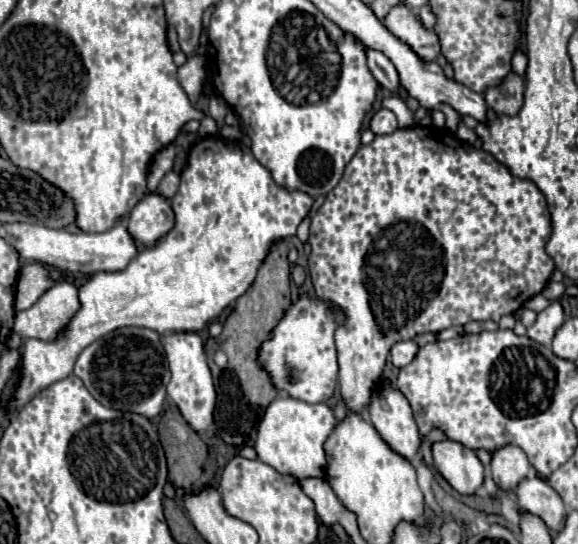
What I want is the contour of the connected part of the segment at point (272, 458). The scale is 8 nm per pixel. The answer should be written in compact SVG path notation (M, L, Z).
M276 396L274 402L266 408L264 418L258 426L258 438L254 450L258 458L280 474L292 474L298 480L304 478L322 478L326 462L324 442L334 430L334 414L326 404L306 404L290 396Z

